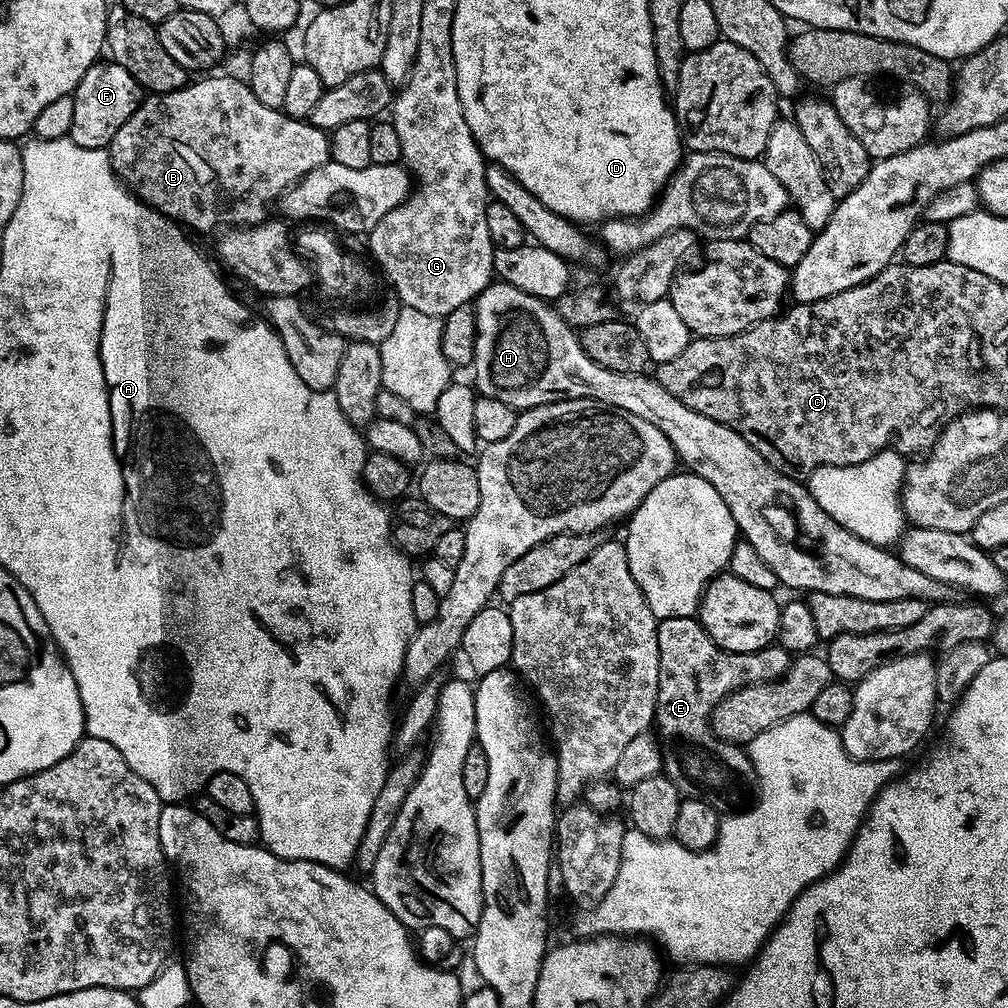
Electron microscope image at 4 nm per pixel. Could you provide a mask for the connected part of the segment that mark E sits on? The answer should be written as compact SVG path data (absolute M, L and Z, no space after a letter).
M675 616L659 621L656 626L660 669L654 724L657 729L660 727L661 741L681 740L696 747L693 756L684 756L684 748L680 744L665 747L662 772L676 783L676 788L687 799L705 800L717 810L741 811L749 805L757 791L756 771L741 745L729 744L713 734L710 717L712 711L739 688L780 679L788 670L790 656L779 646L769 646L757 652L724 652L724 660L716 660L718 649L715 642L703 628L688 628L688 624L689 617Z

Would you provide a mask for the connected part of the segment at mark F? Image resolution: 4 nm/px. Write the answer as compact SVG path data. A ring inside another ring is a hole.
M97 62L90 66L90 70L86 70L82 82L78 82L71 97L74 102L74 119L70 121L68 139L83 148L107 149L114 134L122 130L122 122L126 122L126 118L138 110L142 89L130 70L122 70L122 66L111 62Z

